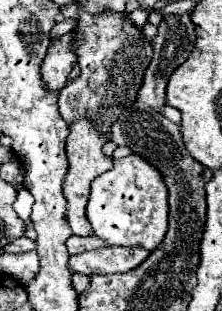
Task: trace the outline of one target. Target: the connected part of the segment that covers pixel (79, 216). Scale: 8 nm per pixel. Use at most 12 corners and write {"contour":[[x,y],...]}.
{"contour":[[74,121],[66,139],[70,163],[62,185],[66,221],[80,237],[90,185],[112,169],[90,121]]}

